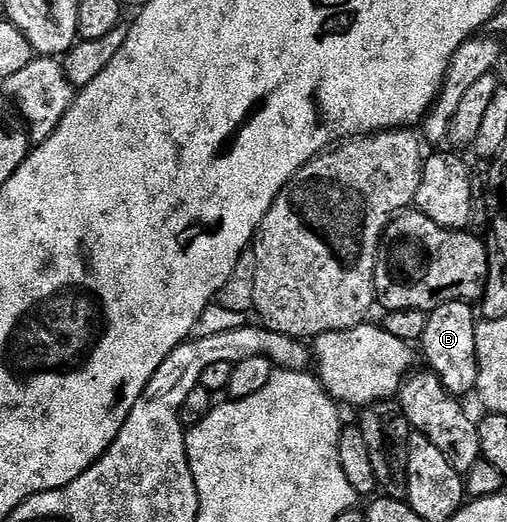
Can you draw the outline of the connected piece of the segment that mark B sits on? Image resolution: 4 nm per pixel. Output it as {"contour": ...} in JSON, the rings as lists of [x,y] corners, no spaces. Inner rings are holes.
{"contour":[[[447,302],[427,315],[422,346],[427,369],[439,376],[444,389],[456,397],[465,397],[476,389],[478,364],[476,363],[476,324],[478,314],[467,302]]]}

